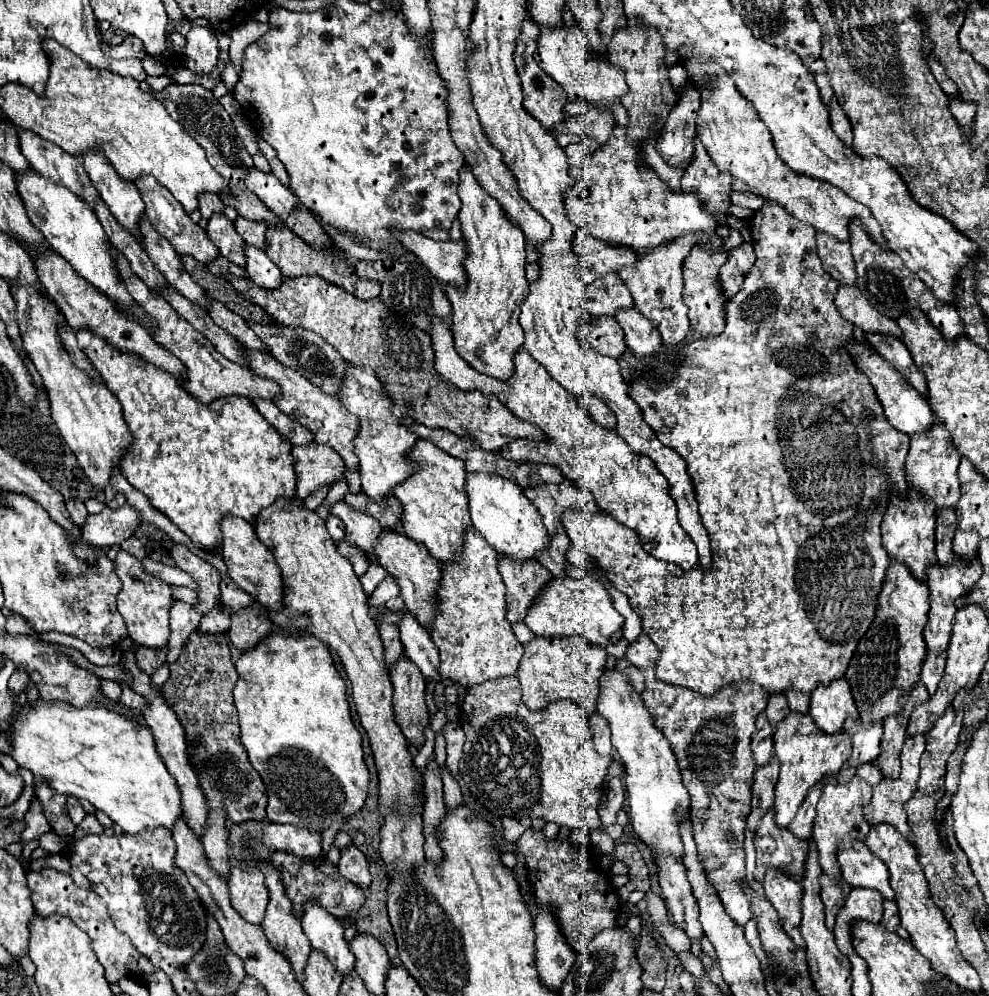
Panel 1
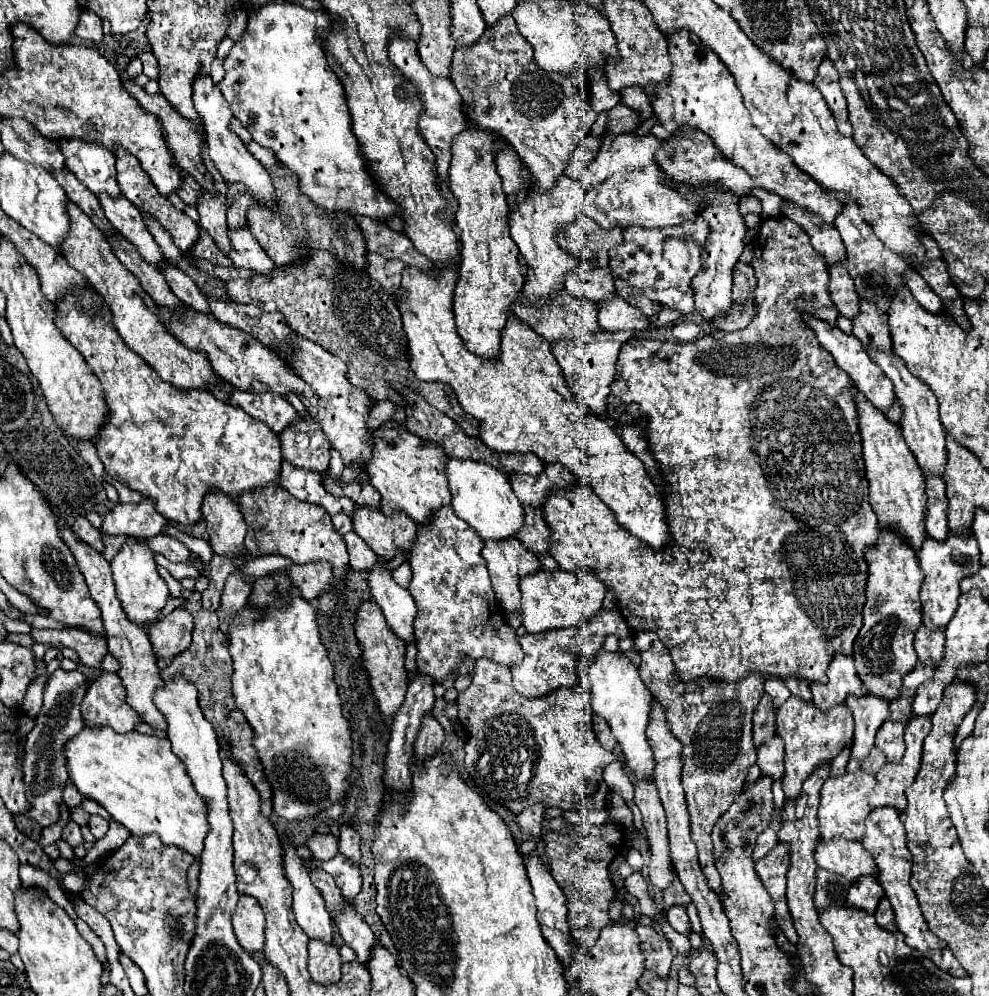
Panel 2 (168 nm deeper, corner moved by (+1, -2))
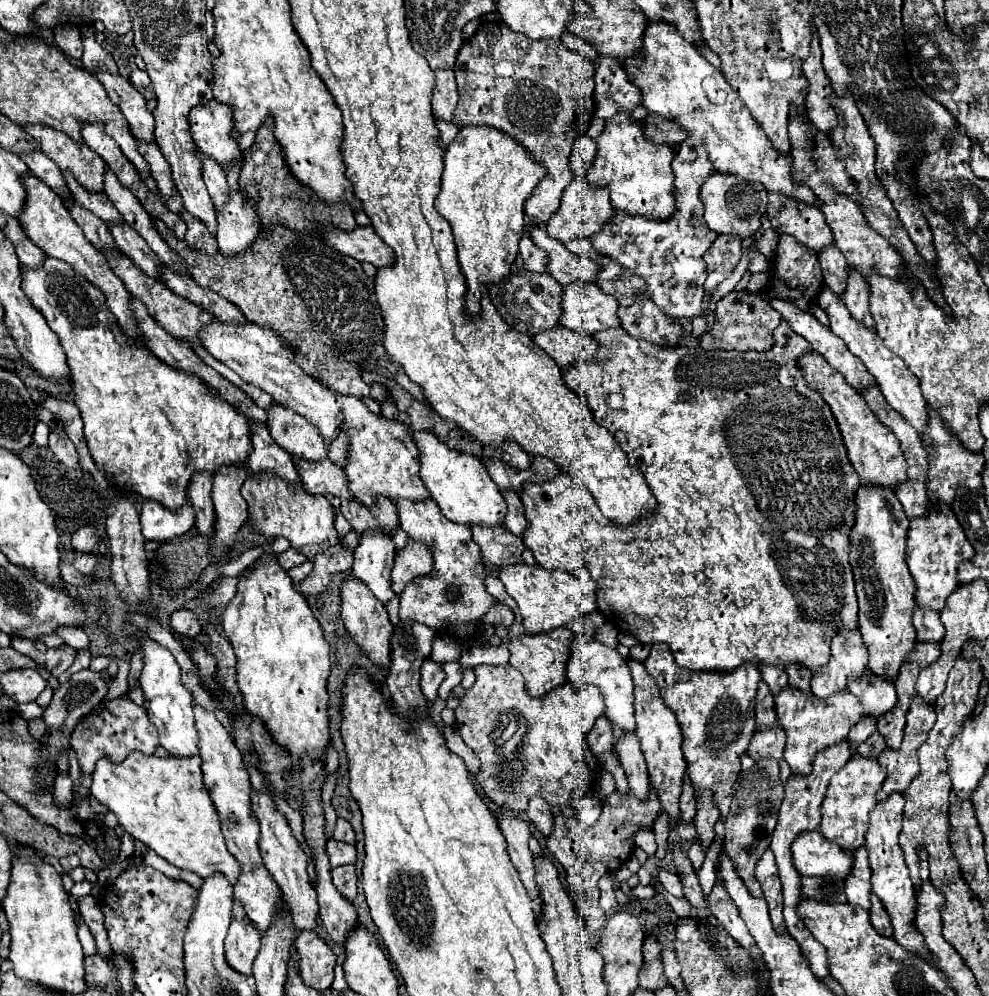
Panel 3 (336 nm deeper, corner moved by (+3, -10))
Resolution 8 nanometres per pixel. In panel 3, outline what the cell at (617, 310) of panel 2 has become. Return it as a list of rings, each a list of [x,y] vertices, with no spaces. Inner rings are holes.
[[[572,284],[562,290],[564,316],[560,324],[584,334],[618,328],[618,306],[618,300],[604,294],[596,284]]]

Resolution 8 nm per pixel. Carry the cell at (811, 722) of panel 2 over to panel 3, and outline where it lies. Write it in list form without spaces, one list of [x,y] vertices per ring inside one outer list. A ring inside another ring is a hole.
[[[786,686],[776,698],[776,716],[780,726],[786,730],[786,750],[784,760],[790,764],[794,776],[808,776],[812,772],[812,760],[818,752],[838,744],[848,736],[850,728],[862,718],[860,702],[846,690],[828,700],[816,700],[816,696],[804,696],[796,688]]]

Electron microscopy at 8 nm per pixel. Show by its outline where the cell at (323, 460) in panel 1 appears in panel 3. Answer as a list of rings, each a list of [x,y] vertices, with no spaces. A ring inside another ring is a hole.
[[[276,404],[268,410],[268,426],[274,442],[288,454],[304,460],[324,460],[328,450],[316,426],[304,416]]]

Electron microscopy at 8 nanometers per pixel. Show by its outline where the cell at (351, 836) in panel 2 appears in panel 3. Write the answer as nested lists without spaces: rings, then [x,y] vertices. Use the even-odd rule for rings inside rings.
[[[338,818],[338,824],[336,824],[336,830],[334,830],[332,838],[338,840],[338,842],[354,844],[354,830],[352,830],[352,826],[344,818]]]

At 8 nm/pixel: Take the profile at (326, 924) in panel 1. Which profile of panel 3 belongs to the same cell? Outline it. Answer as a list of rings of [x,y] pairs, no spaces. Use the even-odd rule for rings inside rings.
[[[260,792],[252,794],[252,812],[256,814],[258,822],[260,822],[260,852],[264,858],[264,864],[268,868],[268,872],[274,876],[274,880],[278,882],[282,894],[284,894],[284,902],[290,908],[294,926],[298,932],[302,930],[316,930],[318,928],[318,920],[320,920],[320,912],[318,912],[318,900],[316,900],[316,890],[312,888],[310,880],[308,880],[308,858],[302,852],[300,844],[296,842],[296,838],[290,832],[288,822],[284,820],[284,816],[280,812],[276,812],[274,802],[270,800],[270,796],[264,796]]]

